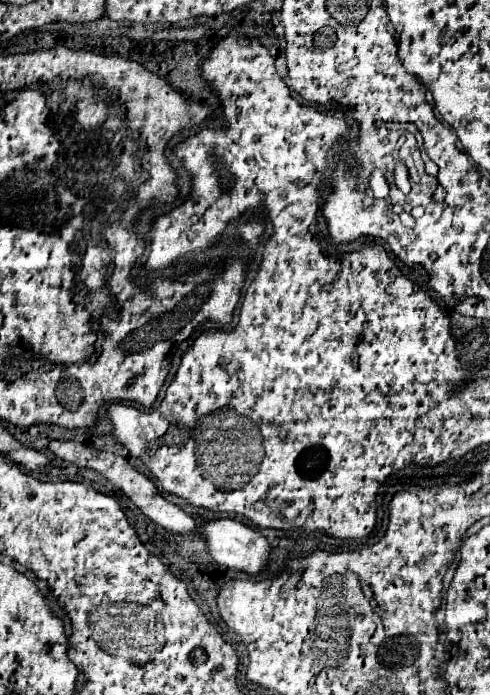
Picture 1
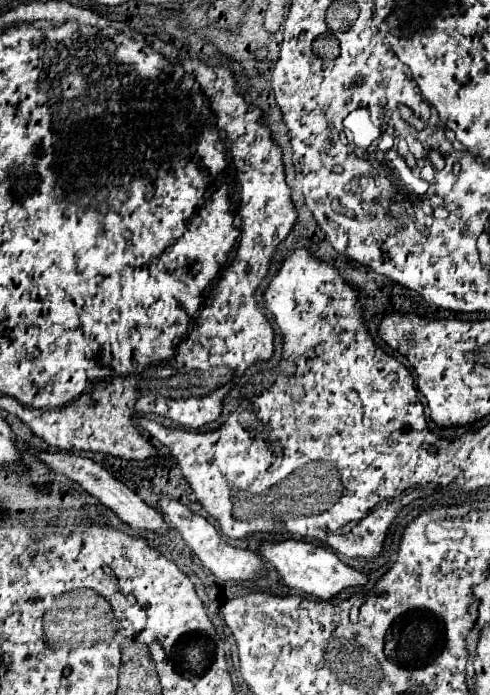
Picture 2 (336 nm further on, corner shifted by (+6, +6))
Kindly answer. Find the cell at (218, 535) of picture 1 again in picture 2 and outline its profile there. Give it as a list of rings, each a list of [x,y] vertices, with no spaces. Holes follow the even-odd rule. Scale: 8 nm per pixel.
[[[284,540],[284,542],[262,542],[260,552],[264,562],[272,564],[282,580],[286,582],[288,588],[300,590],[304,594],[310,594],[314,598],[320,600],[330,600],[334,596],[338,596],[342,590],[346,588],[356,588],[356,586],[364,586],[368,582],[368,576],[350,568],[348,564],[344,564],[330,548],[320,548],[318,544],[312,542],[302,542],[302,540]]]

